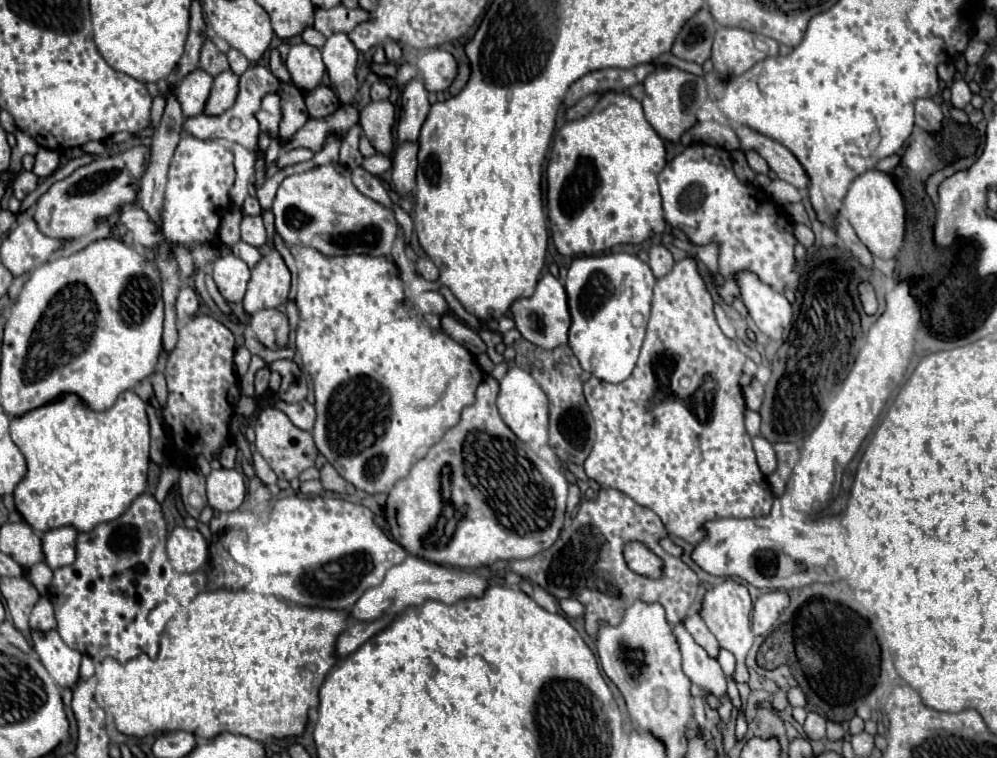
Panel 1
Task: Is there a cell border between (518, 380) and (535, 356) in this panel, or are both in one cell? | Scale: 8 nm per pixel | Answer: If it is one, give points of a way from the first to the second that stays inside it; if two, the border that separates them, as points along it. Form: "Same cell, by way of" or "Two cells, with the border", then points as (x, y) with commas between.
Two cells, with the border (513, 364), (521, 369), (528, 370), (533, 379), (541, 386), (545, 395), (547, 395), (549, 402), (549, 440), (547, 447)

